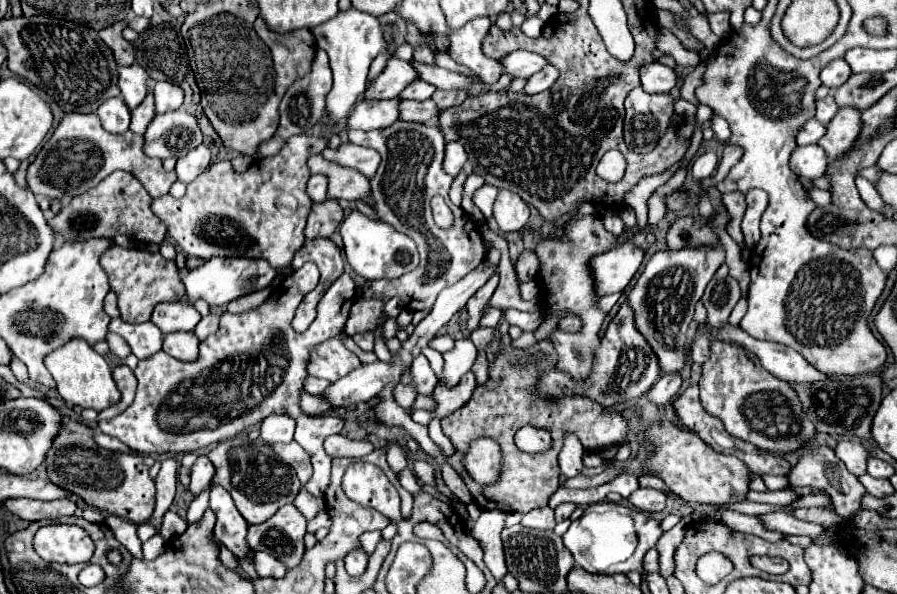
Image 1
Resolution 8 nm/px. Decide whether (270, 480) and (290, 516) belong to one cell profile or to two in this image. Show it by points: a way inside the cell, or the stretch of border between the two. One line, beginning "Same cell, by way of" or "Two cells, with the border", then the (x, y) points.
Two cells, with the border (249, 525), (265, 523), (282, 505), (293, 503)

